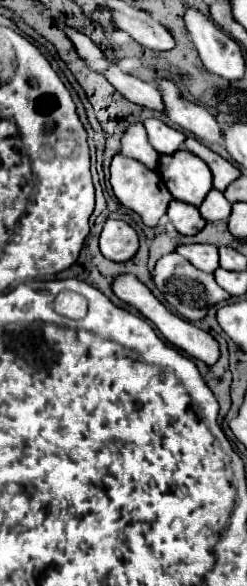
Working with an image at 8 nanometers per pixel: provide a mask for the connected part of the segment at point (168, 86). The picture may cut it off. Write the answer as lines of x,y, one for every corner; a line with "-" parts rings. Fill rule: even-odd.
161,79
159,89
163,93
165,107
167,107
165,115
171,119
171,123
175,123
183,131
189,131
199,141
207,141
207,143
223,141
221,125
215,121
215,117
203,105
195,105
195,103
183,99
173,81

